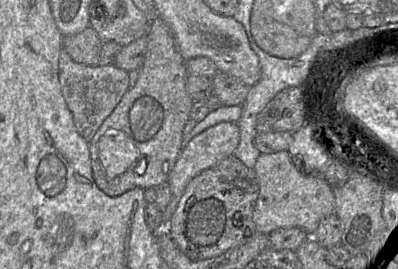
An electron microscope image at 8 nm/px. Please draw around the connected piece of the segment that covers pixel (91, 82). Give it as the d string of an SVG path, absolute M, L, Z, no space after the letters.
M63 48L59 55L58 70L61 91L73 115L75 127L78 133L90 142L130 88L129 72L113 63L106 66L76 63Z

